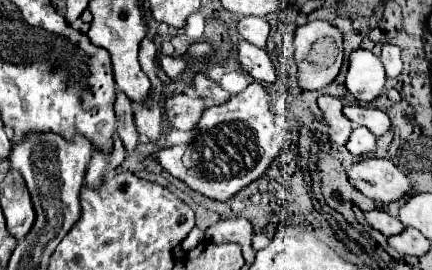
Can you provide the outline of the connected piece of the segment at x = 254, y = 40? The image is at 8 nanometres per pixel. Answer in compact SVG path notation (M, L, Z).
M242 17L238 21L238 33L244 41L248 41L256 47L264 47L266 39L270 35L270 25L262 17Z

